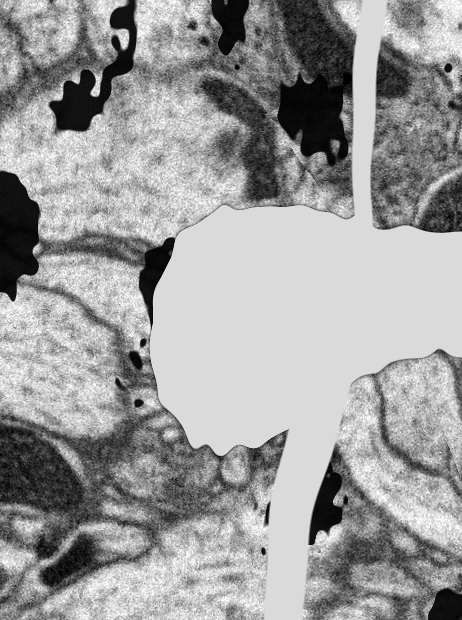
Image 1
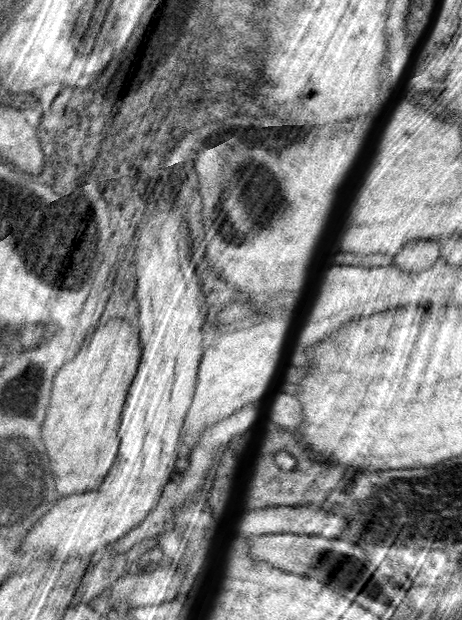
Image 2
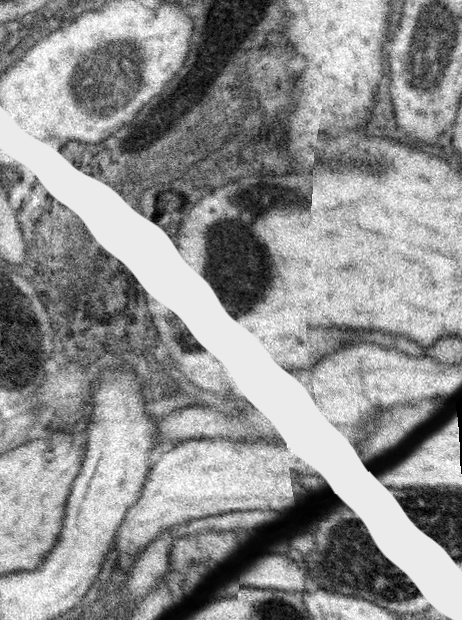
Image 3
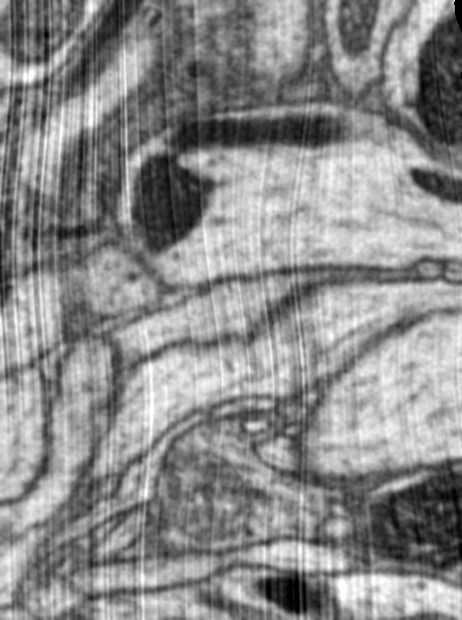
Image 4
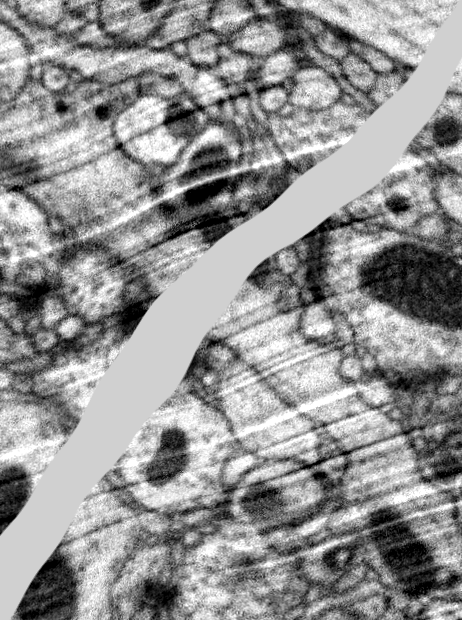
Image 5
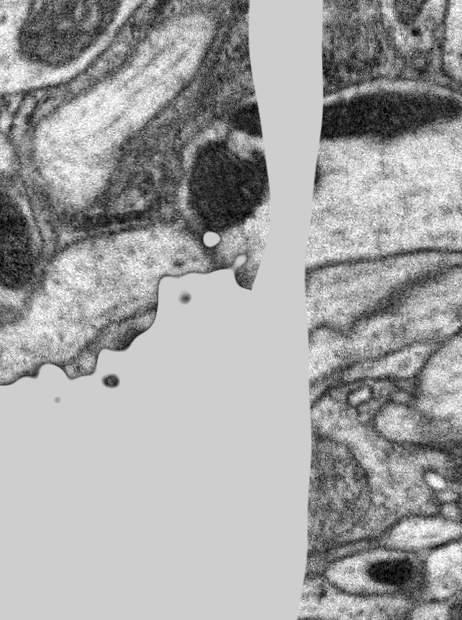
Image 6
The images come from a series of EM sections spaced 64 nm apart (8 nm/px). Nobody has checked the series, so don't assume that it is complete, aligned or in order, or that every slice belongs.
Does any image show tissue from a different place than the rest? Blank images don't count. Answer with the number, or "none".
5

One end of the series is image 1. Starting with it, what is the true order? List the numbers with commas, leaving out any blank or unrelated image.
1, 2, 3, 4, 6

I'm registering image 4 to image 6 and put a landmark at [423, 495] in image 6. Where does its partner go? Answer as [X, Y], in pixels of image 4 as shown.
[323, 523]

